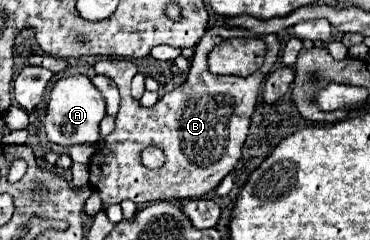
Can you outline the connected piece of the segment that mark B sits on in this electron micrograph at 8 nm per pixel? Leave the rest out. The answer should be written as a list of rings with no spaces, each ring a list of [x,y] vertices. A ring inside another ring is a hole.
[[[209,28],[195,46],[187,80],[179,88],[167,92],[153,108],[145,108],[131,98],[131,80],[135,76],[135,64],[131,60],[101,60],[95,64],[95,72],[109,76],[121,92],[121,108],[115,118],[115,130],[105,136],[103,150],[95,150],[89,162],[89,184],[101,194],[103,206],[119,204],[125,198],[135,204],[203,198],[235,168],[249,132],[261,82],[277,62],[281,48],[279,38],[269,34],[269,52],[265,56],[265,64],[257,72],[247,78],[211,74],[207,70],[207,54],[223,40],[235,36],[257,38],[257,34],[243,28]],[[147,146],[157,146],[165,152],[165,164],[161,168],[149,170],[143,166],[141,152]]]

